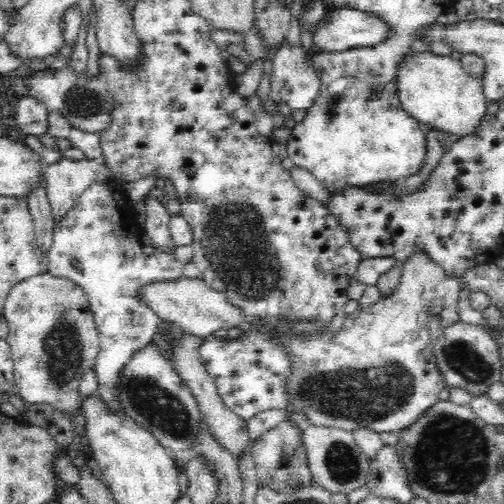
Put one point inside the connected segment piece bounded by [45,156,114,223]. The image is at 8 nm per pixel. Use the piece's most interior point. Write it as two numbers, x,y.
66,179

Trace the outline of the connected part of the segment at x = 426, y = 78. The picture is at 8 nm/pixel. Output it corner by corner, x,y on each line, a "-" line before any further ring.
425,51
422,53
409,53
402,62
397,74
397,95
401,107
417,120
423,127
429,130
445,133
448,137
470,138
482,130
482,124
486,122
486,100
482,91
479,78
473,77
464,71
461,62
453,60
451,56
437,56

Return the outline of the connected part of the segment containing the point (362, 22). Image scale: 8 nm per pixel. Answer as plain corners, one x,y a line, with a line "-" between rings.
355,9
330,11
328,22
314,33
313,51
315,53
374,48
393,37
390,25
375,13

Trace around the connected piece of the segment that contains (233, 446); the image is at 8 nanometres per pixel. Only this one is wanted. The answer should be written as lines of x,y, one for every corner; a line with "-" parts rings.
186,333
181,338
180,345
177,346
177,352
173,354
172,365
194,395
197,407
201,411
202,422
208,427
208,433
214,437
215,442
218,443
220,448
230,452
230,456
234,457
237,463
240,464
243,454
248,453
250,448
246,420
233,410
230,410
218,394
214,379
207,373
200,358
199,346
202,343
202,339
201,337

